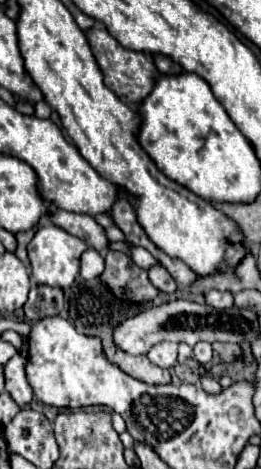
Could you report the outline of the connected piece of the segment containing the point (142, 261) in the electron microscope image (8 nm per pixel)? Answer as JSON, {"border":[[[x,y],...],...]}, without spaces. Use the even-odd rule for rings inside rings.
{"border":[[[110,243],[110,247],[116,249],[116,251],[128,253],[128,255],[134,259],[134,263],[136,263],[138,267],[142,267],[142,269],[148,269],[148,267],[152,267],[152,265],[156,263],[156,259],[154,259],[144,247],[128,247],[126,243]]]}

